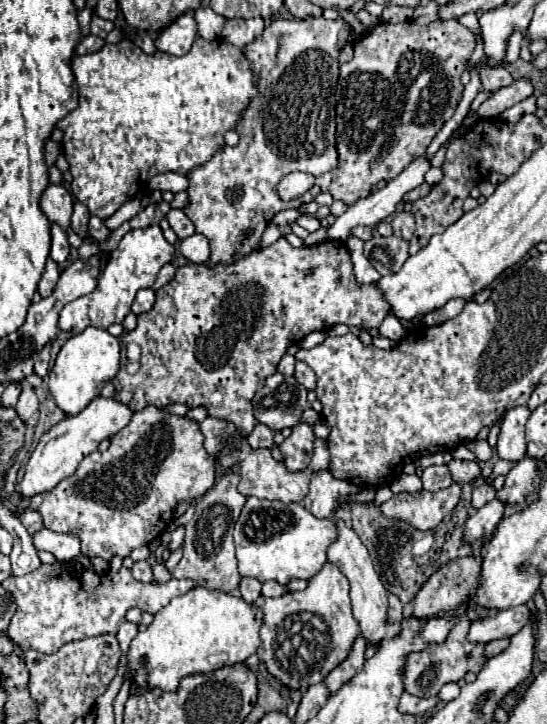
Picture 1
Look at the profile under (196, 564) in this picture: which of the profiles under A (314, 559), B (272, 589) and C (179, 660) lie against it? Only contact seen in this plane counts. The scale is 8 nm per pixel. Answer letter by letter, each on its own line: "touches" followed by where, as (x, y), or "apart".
A: touches (233, 538)
B: apart
C: touches (214, 589)

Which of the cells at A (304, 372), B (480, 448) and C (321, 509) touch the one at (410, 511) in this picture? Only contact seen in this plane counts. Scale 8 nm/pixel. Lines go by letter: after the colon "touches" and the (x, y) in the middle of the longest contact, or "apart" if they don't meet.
A: apart
B: apart
C: apart

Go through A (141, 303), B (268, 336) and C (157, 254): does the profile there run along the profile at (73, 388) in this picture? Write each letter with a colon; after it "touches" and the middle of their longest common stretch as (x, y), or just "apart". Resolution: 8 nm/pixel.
A: apart
B: touches (119, 360)
C: touches (88, 326)

